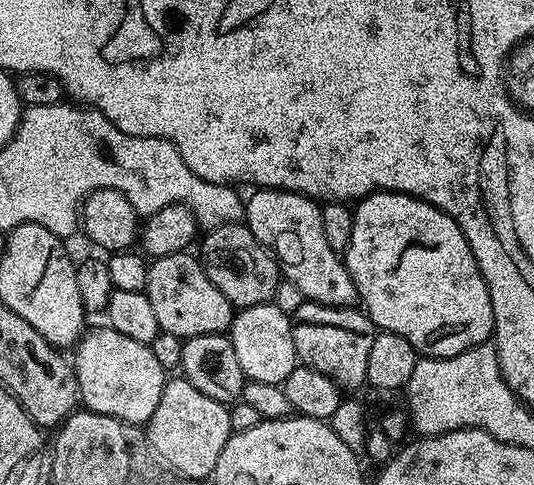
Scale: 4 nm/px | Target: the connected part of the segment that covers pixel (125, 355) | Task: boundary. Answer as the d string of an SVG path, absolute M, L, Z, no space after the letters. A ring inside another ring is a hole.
M108 324L101 325L95 330L87 329L72 354L81 405L97 414L112 416L121 423L145 424L150 421L152 412L156 412L156 404L160 404L168 372L160 360L156 360L149 346L128 336L120 336L120 332Z

